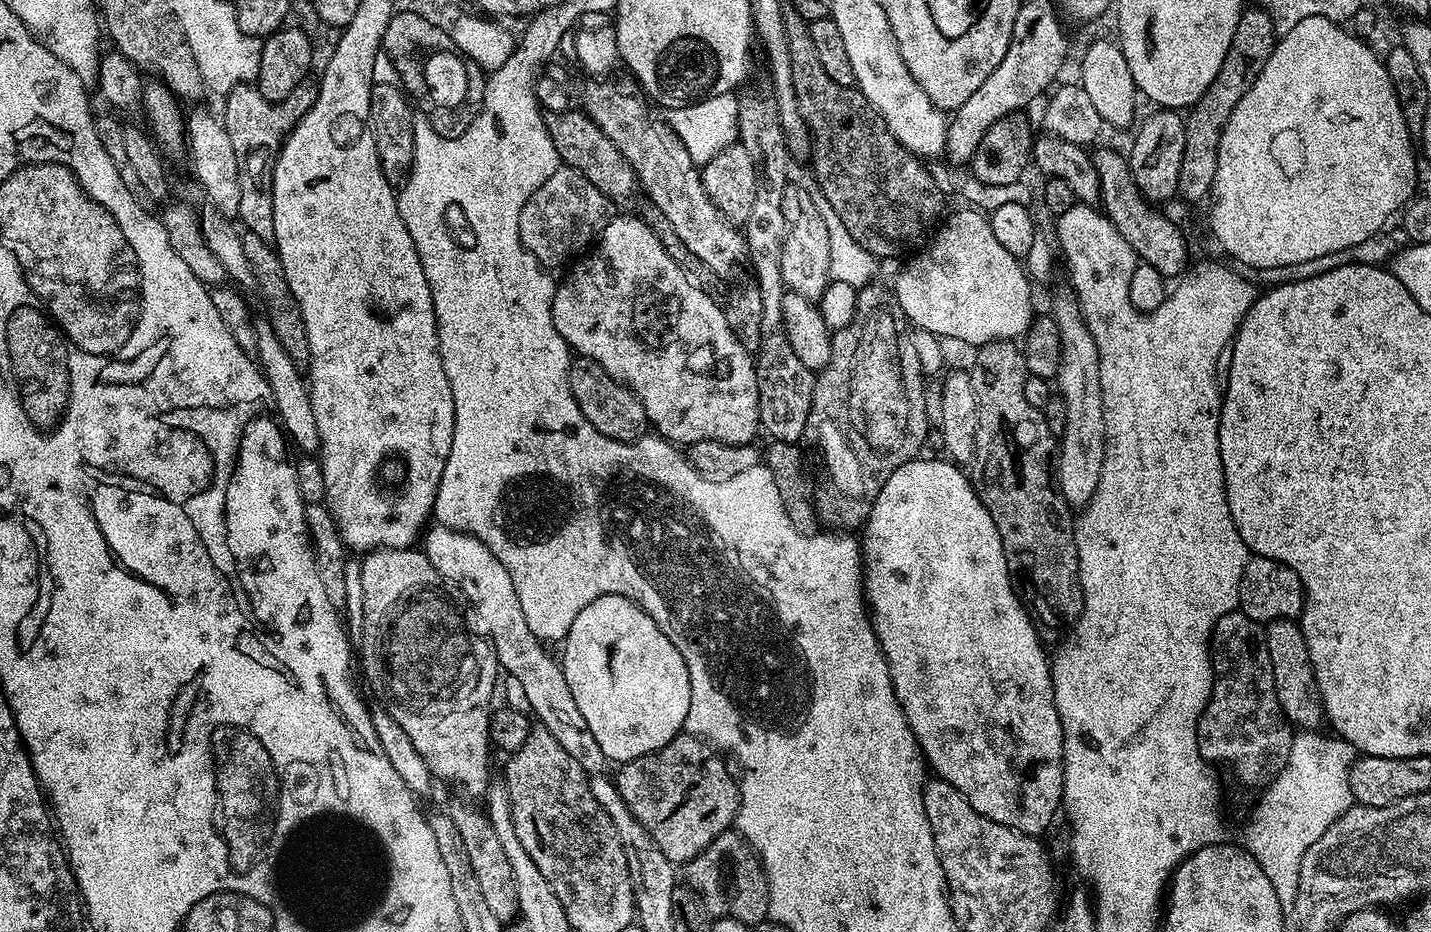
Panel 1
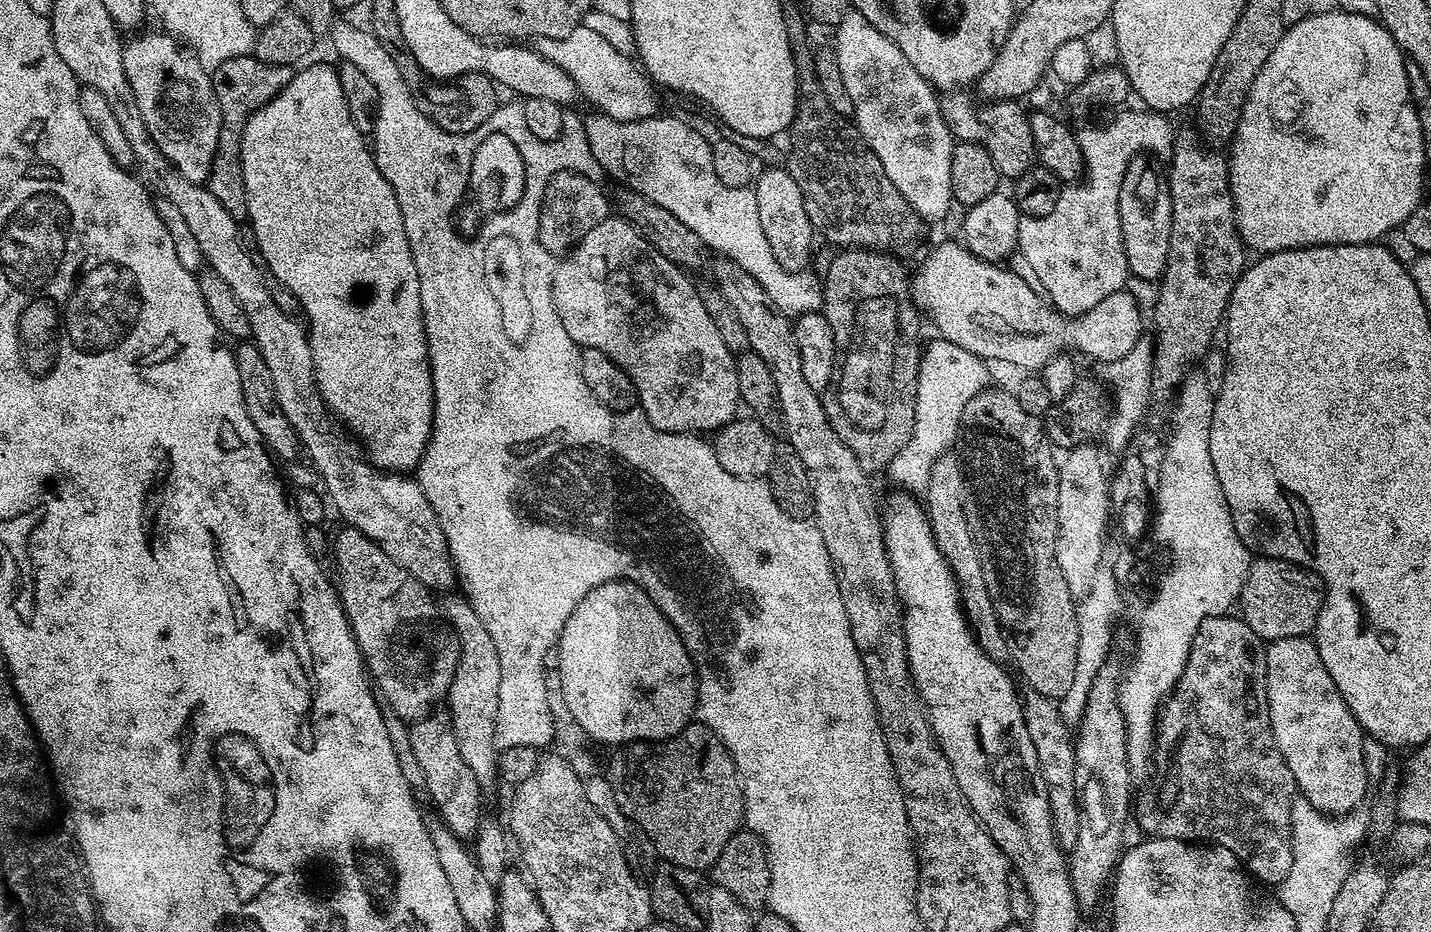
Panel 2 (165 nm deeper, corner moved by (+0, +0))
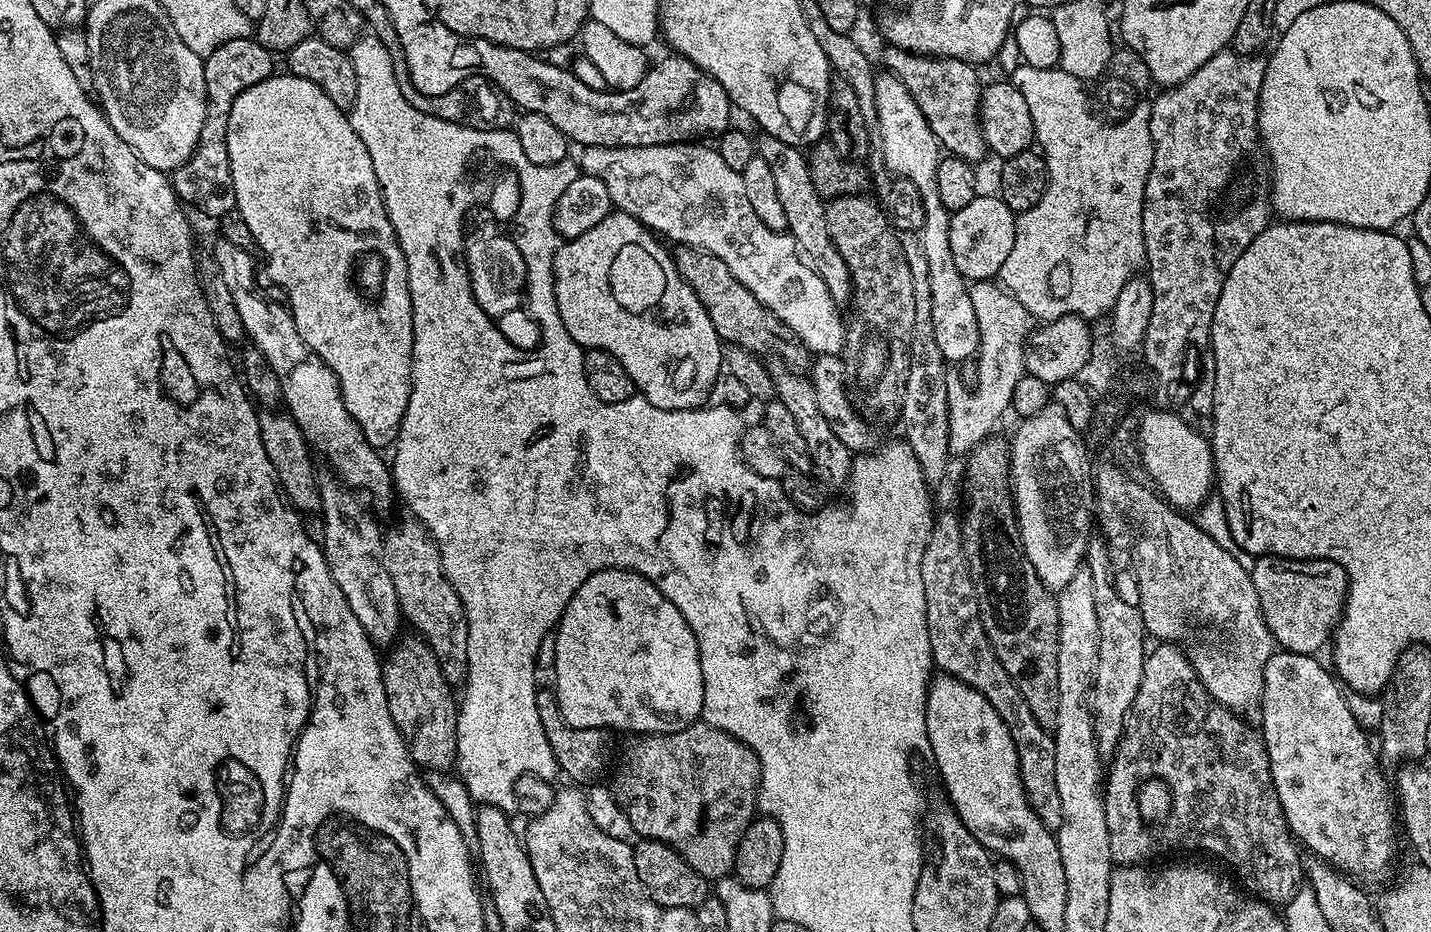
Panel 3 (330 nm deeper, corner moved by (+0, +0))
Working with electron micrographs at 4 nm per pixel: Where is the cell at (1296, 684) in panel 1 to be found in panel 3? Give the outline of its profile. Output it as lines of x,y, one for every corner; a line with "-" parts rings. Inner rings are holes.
1277,650
1266,664
1258,716
1264,719
1262,735
1270,774
1288,829
1305,849
1312,851
1309,853
1313,857
1353,877
1376,876
1391,866
1396,852
1396,832
1384,797
1384,776
1380,773
1382,764
1373,745
1372,748
1368,745
1369,733
1358,726
1350,706
1346,706
1345,689
1318,661
1316,656

